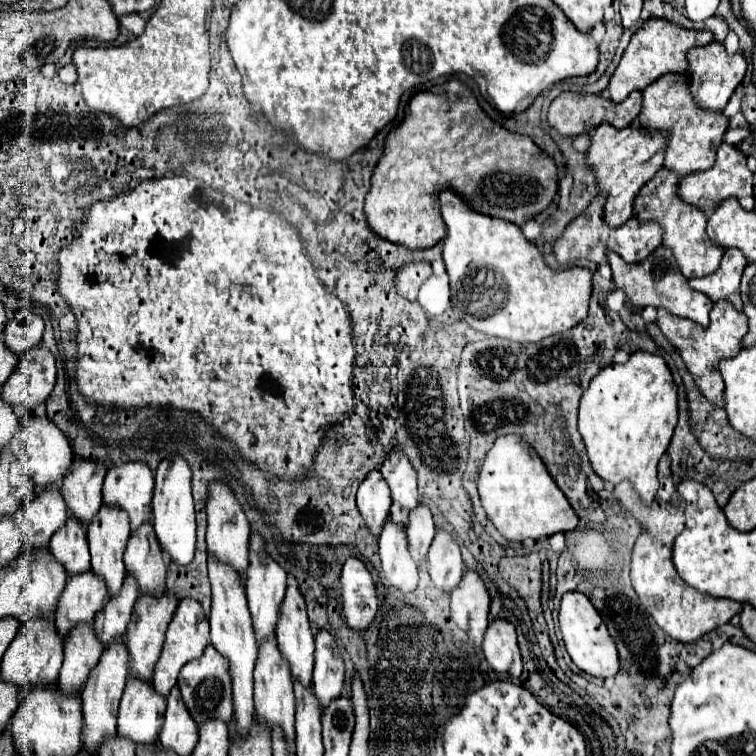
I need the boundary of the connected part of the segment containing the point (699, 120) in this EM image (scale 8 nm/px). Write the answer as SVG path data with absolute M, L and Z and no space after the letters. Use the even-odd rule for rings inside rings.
M683 74L679 80L659 78L653 82L653 86L647 86L643 90L643 106L637 120L639 128L667 136L663 168L675 172L679 178L709 170L715 164L717 146L723 142L723 134L729 124L723 114L701 114L701 110L693 110L693 106L689 106L689 90L685 90L685 78L687 74Z

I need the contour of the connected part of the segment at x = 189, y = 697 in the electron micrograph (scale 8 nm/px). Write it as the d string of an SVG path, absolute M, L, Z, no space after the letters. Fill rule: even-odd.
M207 646L205 654L197 662L189 662L189 666L181 668L177 686L197 726L201 726L209 718L223 722L231 720L233 702L229 698L229 664L225 662L225 658L221 658L221 654L217 654L217 650L213 650L213 646Z

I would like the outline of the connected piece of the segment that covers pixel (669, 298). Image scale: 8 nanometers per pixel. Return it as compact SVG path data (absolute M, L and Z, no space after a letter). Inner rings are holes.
M659 246L645 262L641 264L627 264L619 254L607 254L609 266L613 270L613 282L617 288L625 290L627 300L635 308L665 308L667 312L689 318L693 322L699 322L701 326L709 326L709 312L713 308L713 302L709 302L705 296L697 294L695 290L689 290L687 278L677 270L673 254L665 250L665 246Z

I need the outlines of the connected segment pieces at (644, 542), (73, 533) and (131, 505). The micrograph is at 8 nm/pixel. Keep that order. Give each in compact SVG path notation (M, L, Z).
M663 456L659 462L659 482L661 488L657 492L657 498L653 502L653 506L645 506L641 504L641 500L637 498L637 492L633 490L633 486L629 486L629 482L621 482L615 486L615 496L621 502L621 506L633 516L637 518L637 522L641 524L641 536L635 542L633 548L633 560L631 560L631 582L633 588L641 600L641 604L645 606L645 610L655 618L657 626L663 628L665 634L669 634L673 640L677 642L695 642L701 636L705 636L707 632L727 624L735 614L741 612L741 604L739 602L731 602L731 600L721 600L721 598L709 598L697 590L693 590L691 586L687 586L685 582L681 582L673 562L671 562L671 546L667 550L667 546L663 542L659 542L653 534L660 529L658 526L649 526L649 522L653 522L653 518L657 518L657 510L669 510L669 512L681 512L683 501L677 492L676 486L671 482L671 470L669 470L669 456Z
M67 518L67 526L63 526L55 534L49 548L51 548L51 554L55 556L55 560L65 568L69 578L91 570L85 530L81 530L81 526L77 526L77 522L73 522L73 518Z
M139 462L113 466L103 484L103 504L121 508L129 514L131 532L139 530L147 520L153 518L151 512L153 498L153 472Z

